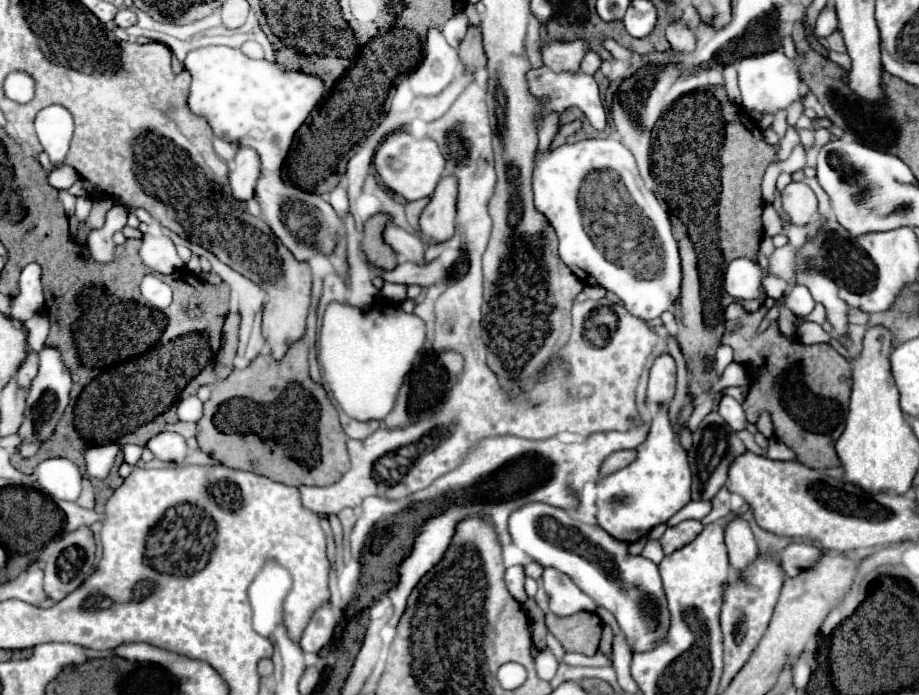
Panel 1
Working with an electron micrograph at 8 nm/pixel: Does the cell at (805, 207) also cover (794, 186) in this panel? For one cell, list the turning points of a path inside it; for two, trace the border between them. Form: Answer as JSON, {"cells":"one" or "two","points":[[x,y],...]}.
{"cells":"one","points":[[797,197]]}

